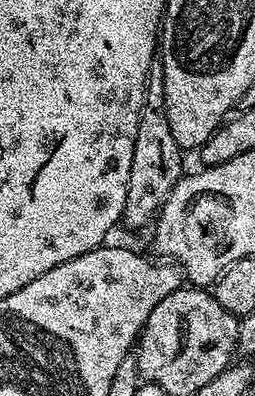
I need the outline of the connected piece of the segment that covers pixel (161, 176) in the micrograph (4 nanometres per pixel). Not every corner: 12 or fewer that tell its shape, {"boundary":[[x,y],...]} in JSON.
{"boundary":[[150,63],[124,224],[141,229],[183,176],[163,67]]}

